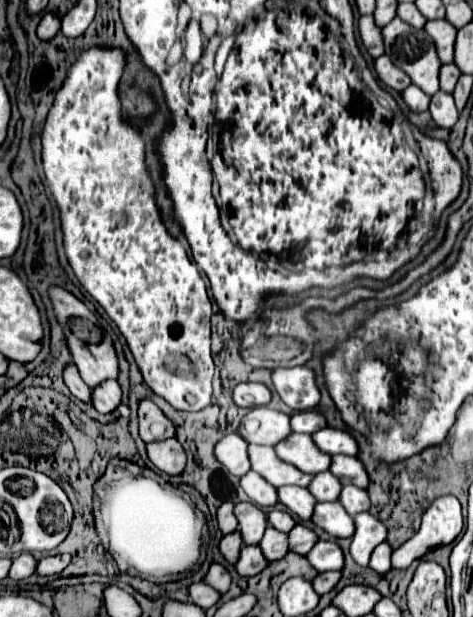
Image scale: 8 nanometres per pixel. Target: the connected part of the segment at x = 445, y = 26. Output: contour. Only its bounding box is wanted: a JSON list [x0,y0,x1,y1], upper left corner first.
[425,18,457,64]

